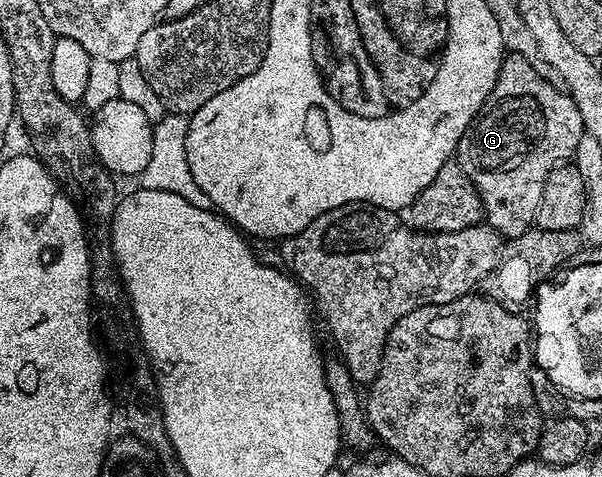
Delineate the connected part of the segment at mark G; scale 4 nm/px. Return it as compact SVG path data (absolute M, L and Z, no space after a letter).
M505 54L498 81L482 109L476 114L475 121L460 138L458 148L458 161L466 177L470 177L480 194L487 226L508 239L516 239L522 233L533 230L546 177L550 177L555 167L573 158L575 150L578 149L578 141L586 134L578 105L574 105L567 91L555 82L547 83L536 72L536 65L524 55Z

